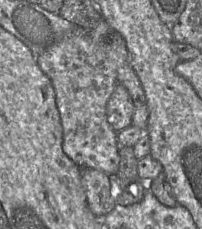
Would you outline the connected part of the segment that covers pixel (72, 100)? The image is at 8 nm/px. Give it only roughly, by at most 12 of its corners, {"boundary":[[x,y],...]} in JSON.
{"boundary":[[80,28],[37,63],[50,79],[63,151],[115,177],[107,103],[115,65]]}

